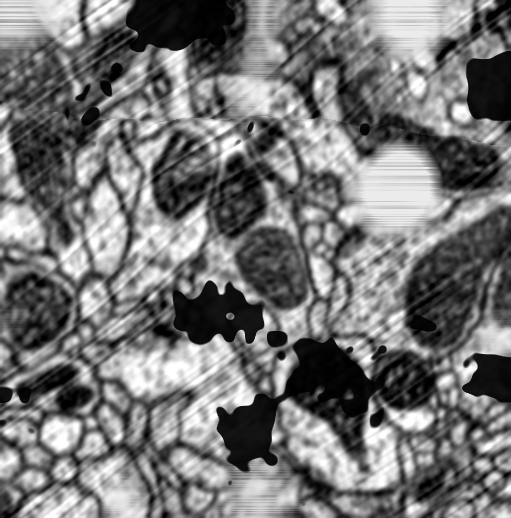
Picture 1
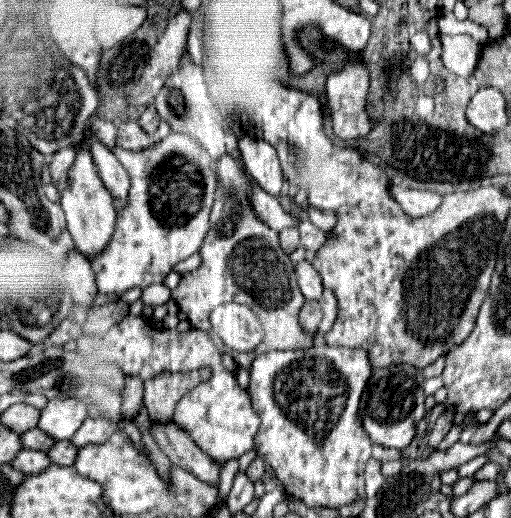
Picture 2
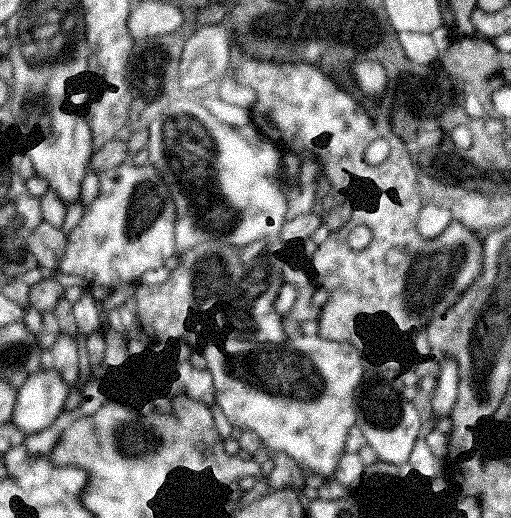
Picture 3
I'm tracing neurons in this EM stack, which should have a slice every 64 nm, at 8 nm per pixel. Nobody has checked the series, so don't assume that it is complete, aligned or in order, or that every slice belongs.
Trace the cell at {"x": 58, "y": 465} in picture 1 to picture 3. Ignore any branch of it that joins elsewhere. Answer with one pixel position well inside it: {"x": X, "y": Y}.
{"x": 20, "y": 465}

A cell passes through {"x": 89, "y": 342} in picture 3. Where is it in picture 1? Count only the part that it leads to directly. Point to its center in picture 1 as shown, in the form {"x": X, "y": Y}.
{"x": 138, "y": 416}

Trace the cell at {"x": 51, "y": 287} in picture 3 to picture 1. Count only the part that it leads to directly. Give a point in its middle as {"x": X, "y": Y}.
{"x": 114, "y": 330}

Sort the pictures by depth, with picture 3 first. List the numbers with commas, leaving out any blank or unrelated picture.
3, 2, 1

